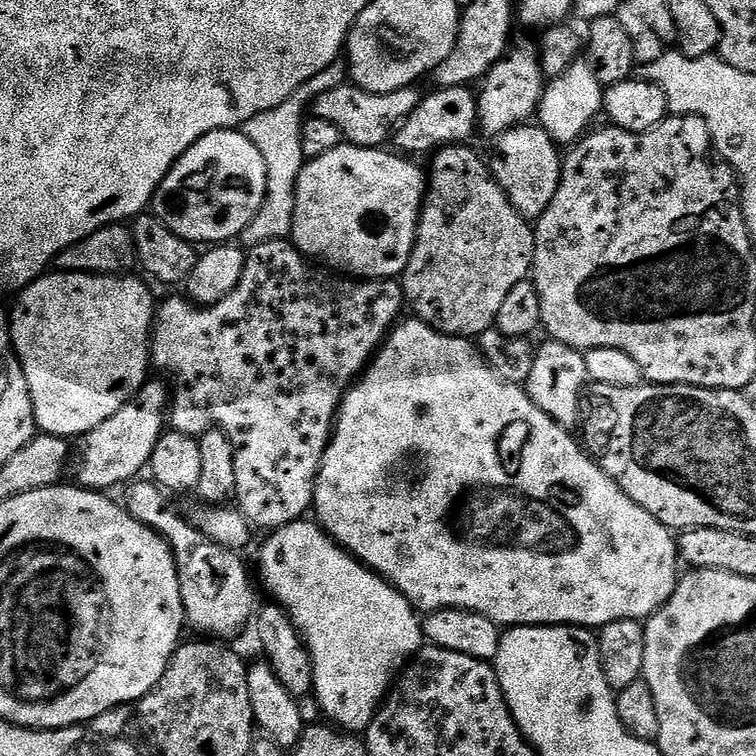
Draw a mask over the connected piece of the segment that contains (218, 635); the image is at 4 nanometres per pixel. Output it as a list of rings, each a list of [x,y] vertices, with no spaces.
[[[137,478],[123,492],[122,506],[126,511],[148,528],[160,533],[172,545],[187,627],[191,631],[193,628],[201,637],[211,638],[216,642],[232,642],[247,624],[249,627],[253,623],[254,613],[258,608],[248,568],[240,561],[241,553],[206,539],[185,517],[183,520],[172,509],[165,489],[151,479]]]

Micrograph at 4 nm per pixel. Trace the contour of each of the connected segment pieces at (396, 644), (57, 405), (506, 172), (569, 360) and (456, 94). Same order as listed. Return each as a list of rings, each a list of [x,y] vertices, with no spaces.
[[[301,518],[271,535],[260,548],[260,576],[272,595],[269,597],[287,612],[304,639],[312,659],[312,686],[321,713],[337,729],[363,733],[380,711],[398,673],[425,643],[421,617],[398,589],[350,555],[319,523]]]
[[[49,271],[39,276],[33,284],[27,284],[15,297],[16,305],[10,308],[10,327],[12,330],[12,347],[16,349],[16,356],[20,360],[22,370],[26,374],[26,386],[30,390],[30,398],[34,406],[34,418],[36,427],[41,433],[50,436],[62,436],[65,438],[82,438],[94,426],[102,426],[106,418],[118,414],[122,406],[129,404],[138,394],[138,390],[149,379],[150,373],[150,349],[152,347],[152,323],[156,320],[158,307],[157,297],[152,297],[152,292],[140,280],[135,280],[135,275],[122,276],[95,276],[85,272]]]
[[[529,122],[511,128],[495,139],[496,149],[490,156],[492,177],[502,186],[506,198],[518,210],[525,220],[532,222],[554,202],[554,194],[558,194],[560,185],[561,149],[546,134],[539,123]]]
[[[549,339],[547,343],[536,348],[534,366],[530,369],[526,391],[534,406],[538,406],[538,410],[546,413],[556,424],[572,430],[575,429],[575,424],[577,427],[581,423],[582,401],[589,383],[584,352],[554,339]]]
[[[471,87],[466,88],[436,88],[432,93],[421,99],[419,106],[395,129],[394,144],[401,153],[428,152],[449,146],[460,146],[472,135],[477,135],[480,123],[480,106],[478,96]]]

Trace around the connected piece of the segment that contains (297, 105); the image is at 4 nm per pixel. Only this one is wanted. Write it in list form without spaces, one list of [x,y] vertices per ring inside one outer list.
[[[335,60],[333,64],[326,66],[326,70],[314,74],[310,82],[294,90],[294,94],[290,94],[290,98],[286,98],[282,106],[274,106],[274,110],[266,110],[243,124],[244,136],[250,138],[254,146],[258,146],[262,154],[262,162],[266,162],[266,194],[258,214],[244,227],[242,244],[245,249],[251,250],[266,242],[288,240],[291,237],[298,174],[302,174],[306,163],[302,154],[302,126],[309,115],[312,101],[326,90],[342,86],[348,79],[349,71],[345,61]]]

